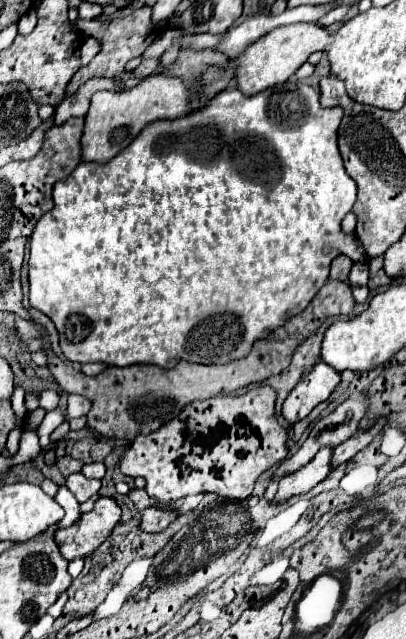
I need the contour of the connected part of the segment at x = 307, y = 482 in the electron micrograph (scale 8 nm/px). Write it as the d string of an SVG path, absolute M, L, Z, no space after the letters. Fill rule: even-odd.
M322 448L306 466L302 466L290 476L284 476L278 484L274 502L280 504L294 496L302 496L310 492L318 482L322 482L330 472L330 454L332 454L332 448Z

